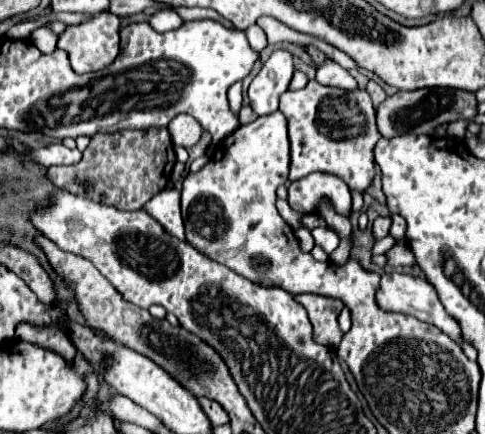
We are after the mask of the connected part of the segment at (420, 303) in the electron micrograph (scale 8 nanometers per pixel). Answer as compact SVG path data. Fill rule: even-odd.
M384 273L382 275L382 285L380 285L380 291L378 291L378 305L382 305L382 309L386 309L386 311L400 311L400 313L406 313L406 315L414 315L420 321L432 323L438 329L442 329L448 337L452 337L454 341L458 341L458 339L466 341L464 335L462 335L460 323L454 317L450 317L446 313L446 309L442 309L442 303L438 299L438 293L436 293L434 285L430 285L422 277L404 275L404 273Z

